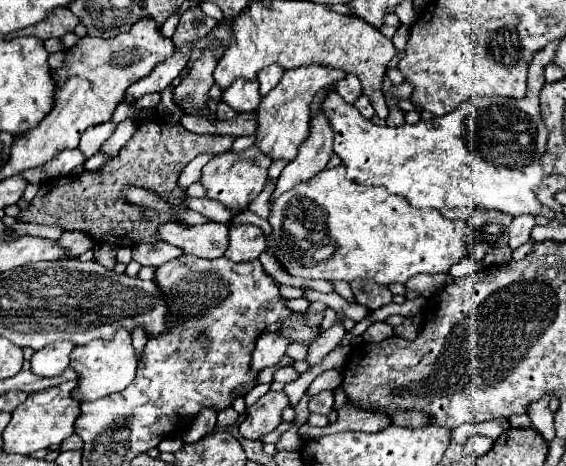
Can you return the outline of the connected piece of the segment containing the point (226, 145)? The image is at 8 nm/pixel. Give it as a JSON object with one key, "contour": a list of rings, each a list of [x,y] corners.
{"contour":[[[152,115],[138,123],[136,133],[132,139],[120,149],[120,153],[106,163],[96,173],[84,175],[66,175],[46,179],[40,185],[40,191],[30,203],[30,209],[20,211],[18,219],[28,223],[42,223],[42,225],[60,225],[66,231],[78,229],[88,233],[100,243],[108,243],[112,247],[134,247],[138,243],[154,243],[156,229],[160,223],[170,221],[168,215],[158,211],[150,211],[138,205],[130,205],[122,189],[126,185],[138,185],[152,189],[158,197],[166,199],[168,203],[182,207],[184,191],[178,189],[176,181],[180,171],[200,153],[224,153],[232,147],[234,137],[230,135],[198,135],[186,131],[182,125],[170,125],[168,121]]]}

